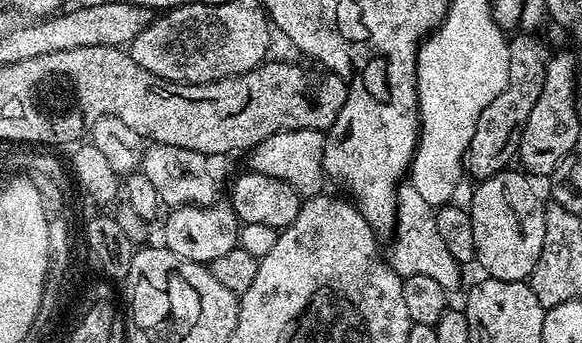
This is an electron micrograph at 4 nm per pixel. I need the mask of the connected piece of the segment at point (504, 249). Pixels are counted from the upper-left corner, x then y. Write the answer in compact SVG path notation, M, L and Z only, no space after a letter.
M504 171L478 182L469 212L473 225L475 261L488 278L497 281L527 281L545 239L544 206L531 190L532 182L522 172Z

